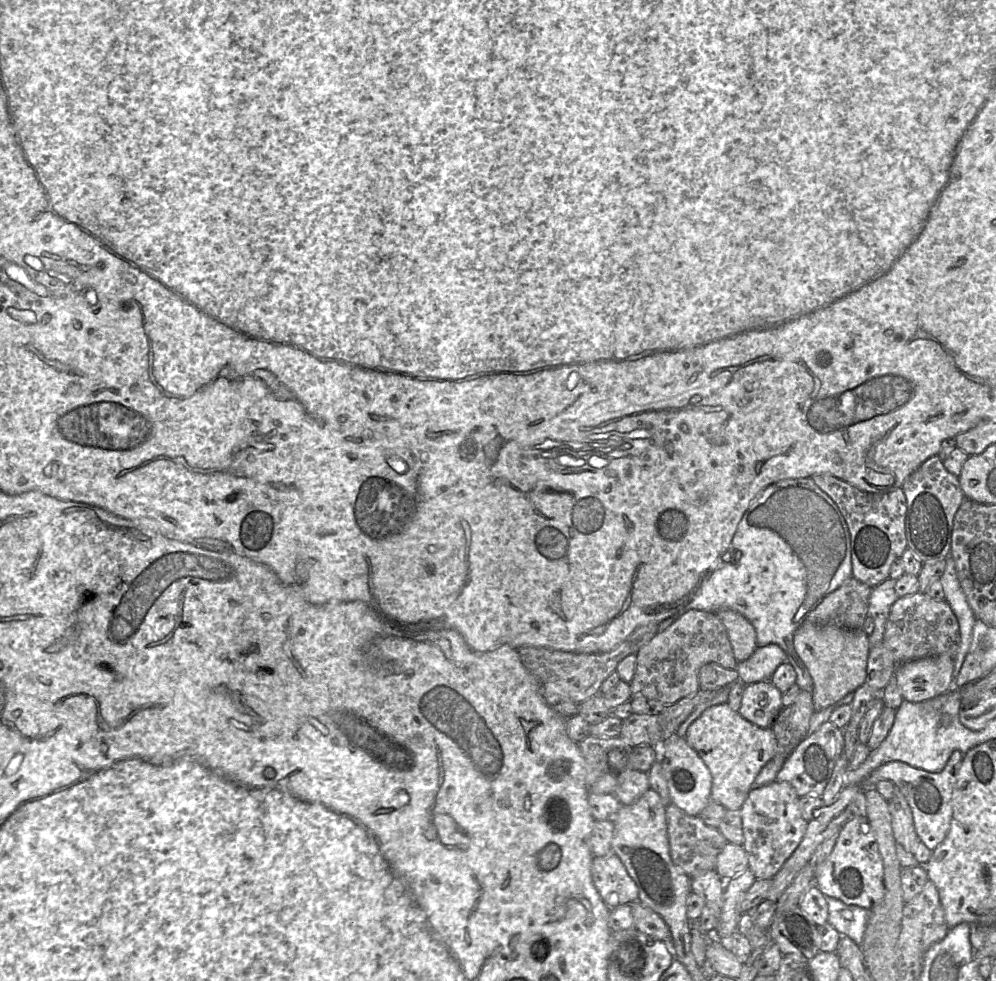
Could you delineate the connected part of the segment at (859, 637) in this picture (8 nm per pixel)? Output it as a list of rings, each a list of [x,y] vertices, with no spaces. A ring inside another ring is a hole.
[[[805,619],[794,633],[793,644],[813,679],[814,711],[837,703],[865,684],[870,645],[869,637],[863,629],[817,625]]]

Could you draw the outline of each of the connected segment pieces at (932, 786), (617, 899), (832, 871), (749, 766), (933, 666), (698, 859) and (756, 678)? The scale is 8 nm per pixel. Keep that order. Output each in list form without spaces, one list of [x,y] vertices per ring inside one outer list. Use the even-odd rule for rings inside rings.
[[[955,750],[941,772],[931,773],[910,766],[901,761],[890,761],[872,771],[862,785],[862,789],[875,787],[881,780],[890,780],[905,796],[911,807],[918,838],[934,851],[946,838],[953,815],[952,797],[957,773],[965,753]]]
[[[613,851],[603,857],[593,857],[591,874],[595,888],[609,910],[638,901],[638,887]]]
[[[852,816],[841,828],[834,849],[815,873],[815,884],[825,896],[868,910],[884,897],[884,868],[874,830],[867,816]]]
[[[727,703],[706,709],[687,729],[685,739],[703,760],[712,776],[711,799],[727,810],[740,810],[755,778],[777,754],[777,741],[772,728],[760,728],[730,708]]]
[[[943,654],[898,665],[895,678],[904,700],[918,703],[954,687],[954,658]]]
[[[672,803],[666,806],[666,823],[670,856],[677,867],[690,877],[715,869],[717,857],[728,843],[717,828],[707,826],[698,816],[688,815]]]
[[[779,645],[758,646],[748,659],[738,663],[739,680],[744,685],[770,680],[778,666],[786,661],[787,655]]]

